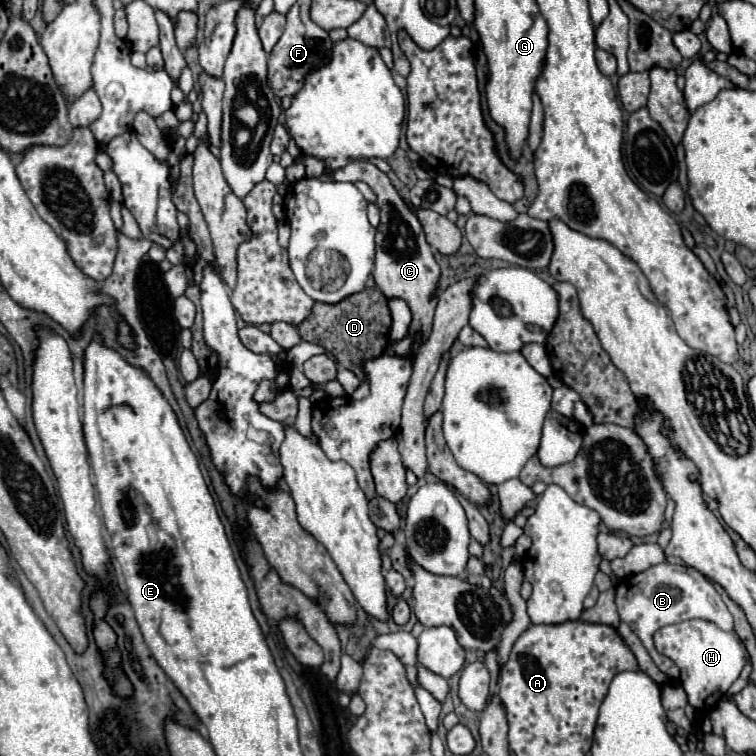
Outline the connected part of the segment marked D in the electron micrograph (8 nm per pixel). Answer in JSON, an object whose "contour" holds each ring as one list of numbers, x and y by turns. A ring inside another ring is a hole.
{"contour":[[365,288,361,294,351,294,349,298,337,304,323,304,317,302,313,312,301,326,297,326,303,340,313,342,333,356,341,368,353,370,361,380,367,380,363,372,363,364,367,360,379,358,389,344,389,330,391,330,391,312,387,306,387,298,377,288],[377,302,379,302,379,322,377,322]]}

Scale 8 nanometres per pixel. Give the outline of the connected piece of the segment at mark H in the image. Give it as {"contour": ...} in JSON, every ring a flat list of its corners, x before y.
{"contour":[[687,620,657,630,655,648,679,666,681,686,689,696,689,704,699,714,713,710,713,706,725,696,727,688,739,678,747,662,739,636,735,632,725,632,707,620]]}

